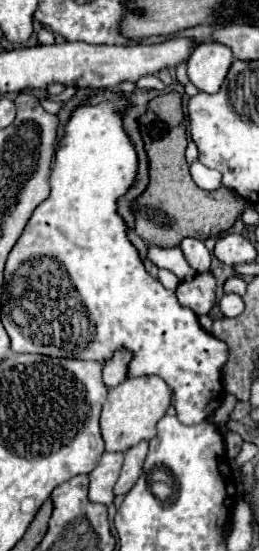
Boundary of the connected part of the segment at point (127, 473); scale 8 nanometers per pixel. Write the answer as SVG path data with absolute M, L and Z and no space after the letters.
M147 441L137 443L135 447L131 447L131 449L125 453L125 463L123 463L119 481L117 481L117 485L115 485L115 495L125 495L125 493L129 493L129 489L135 485L135 481L137 481L139 475L141 475L145 457L147 457Z

